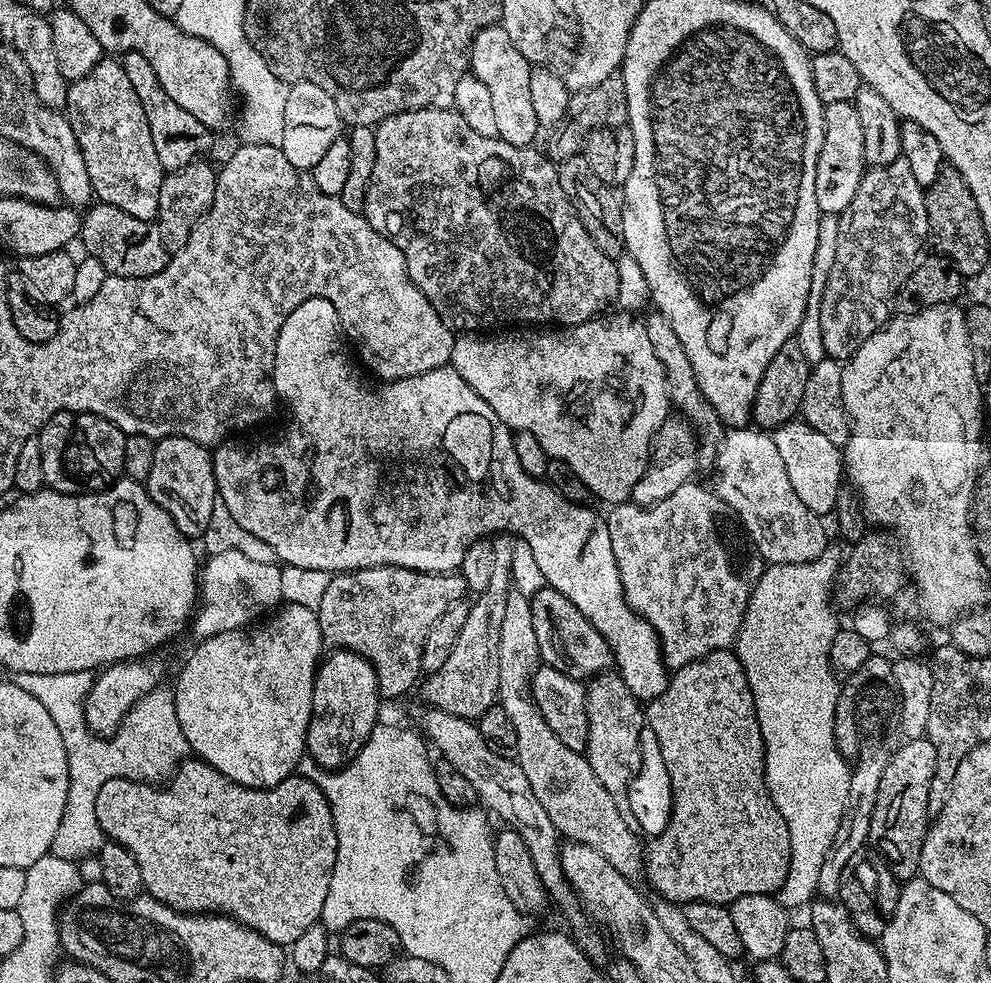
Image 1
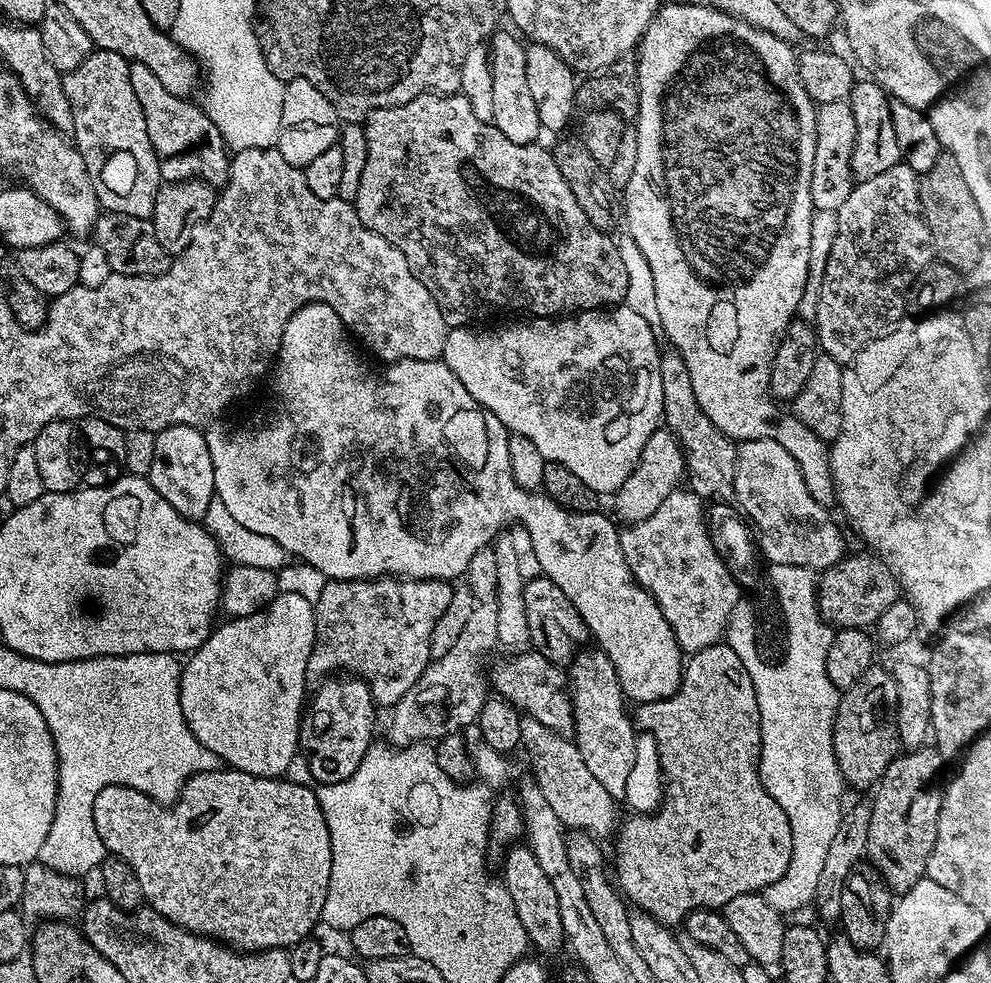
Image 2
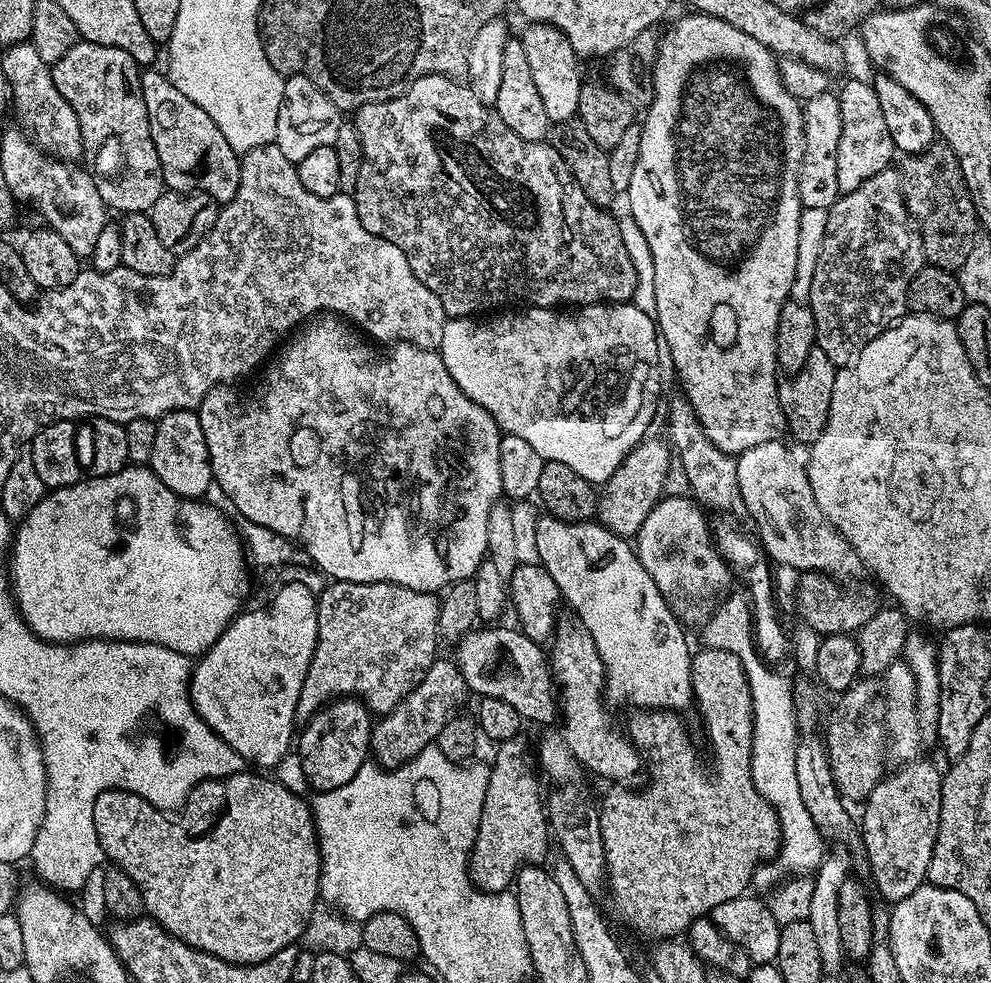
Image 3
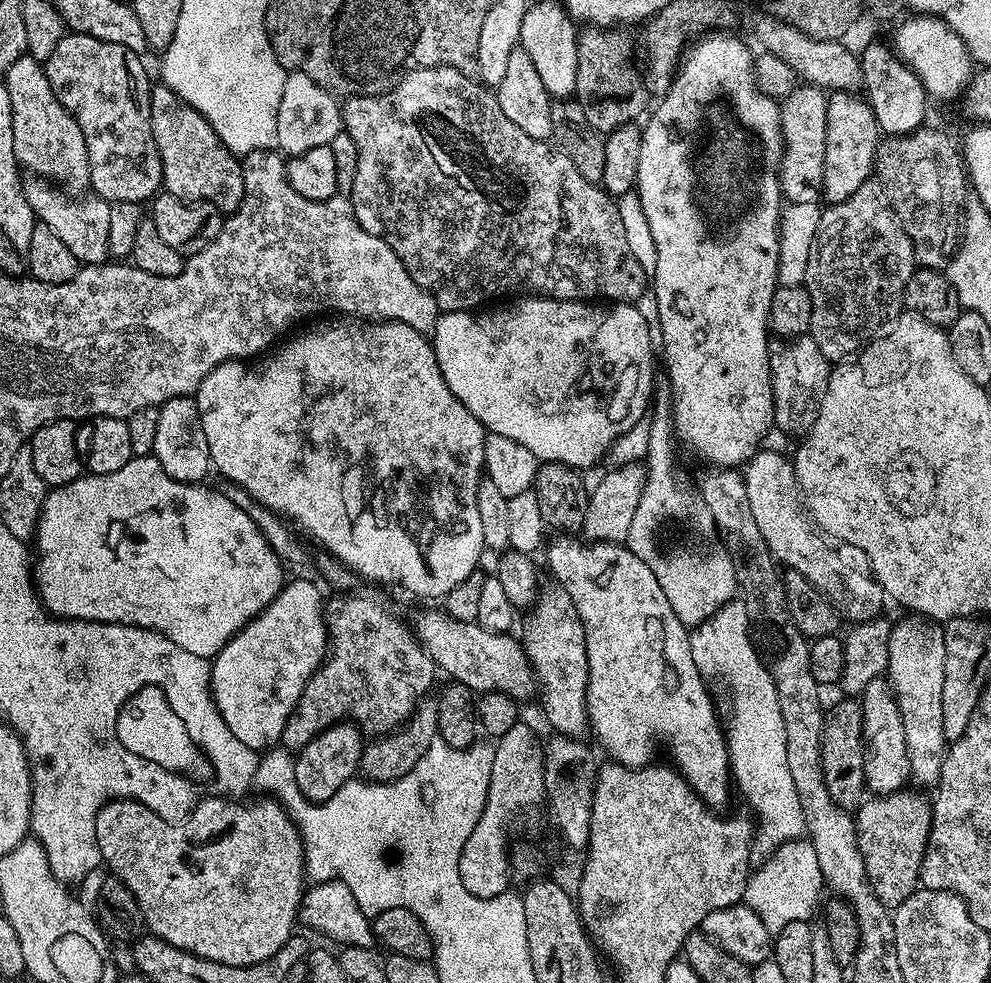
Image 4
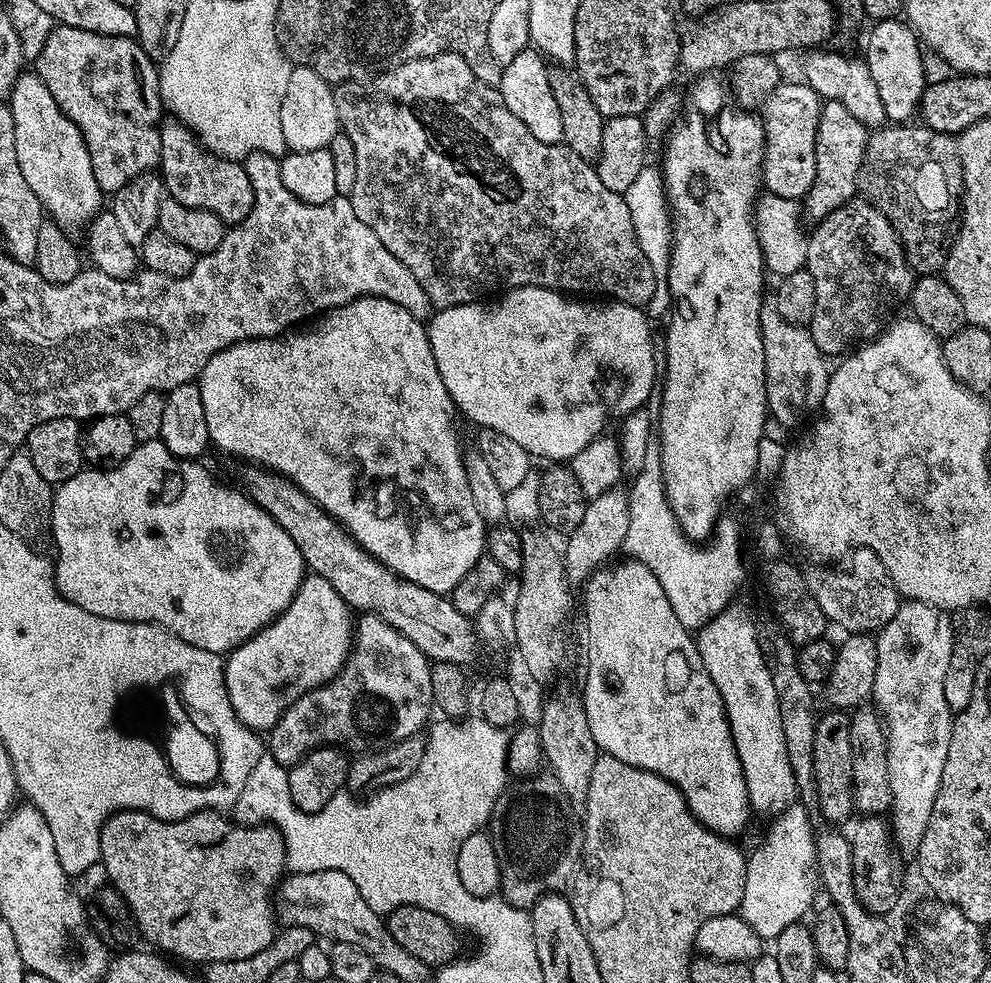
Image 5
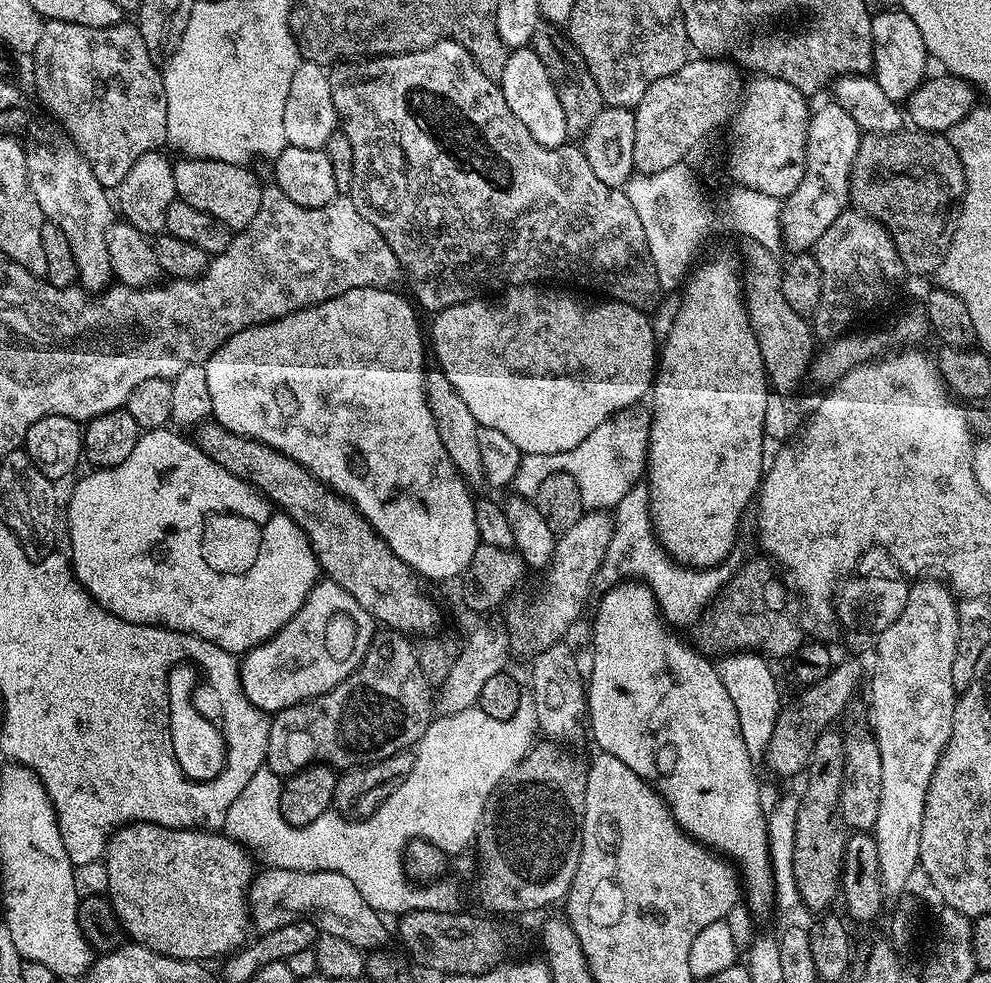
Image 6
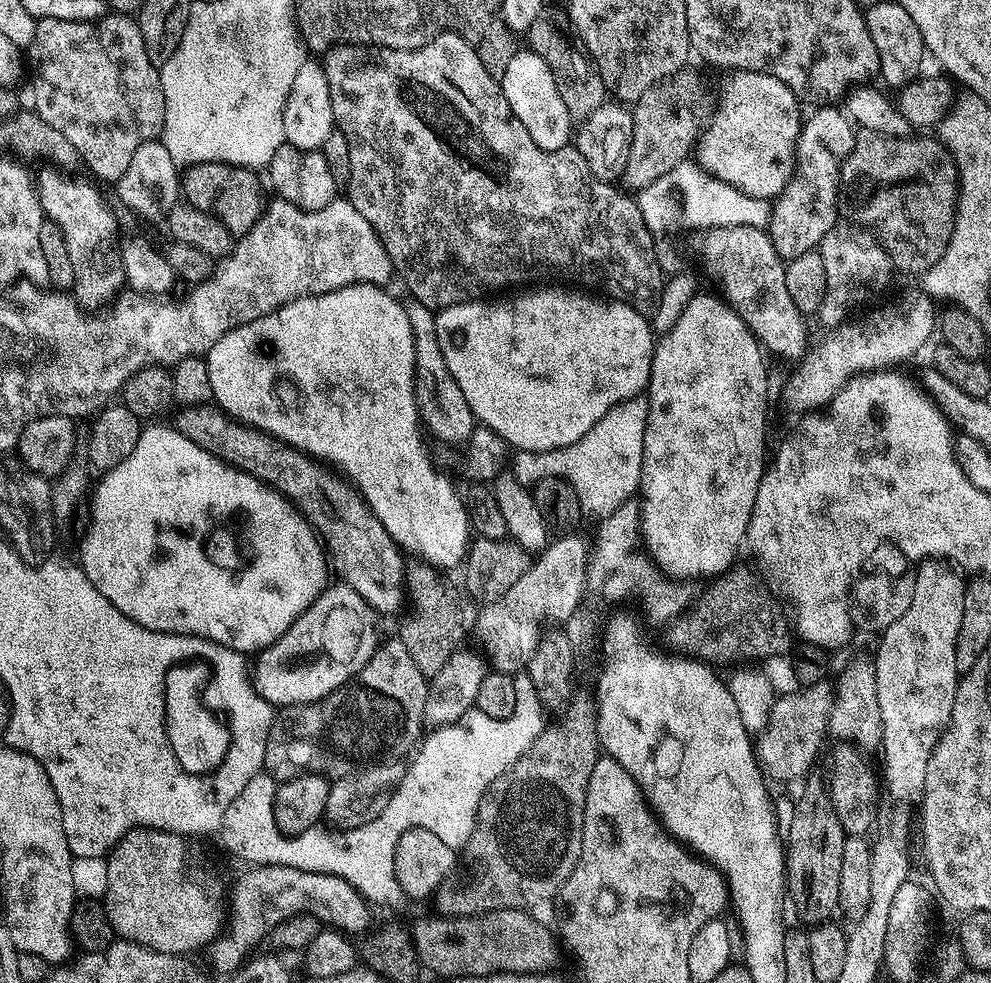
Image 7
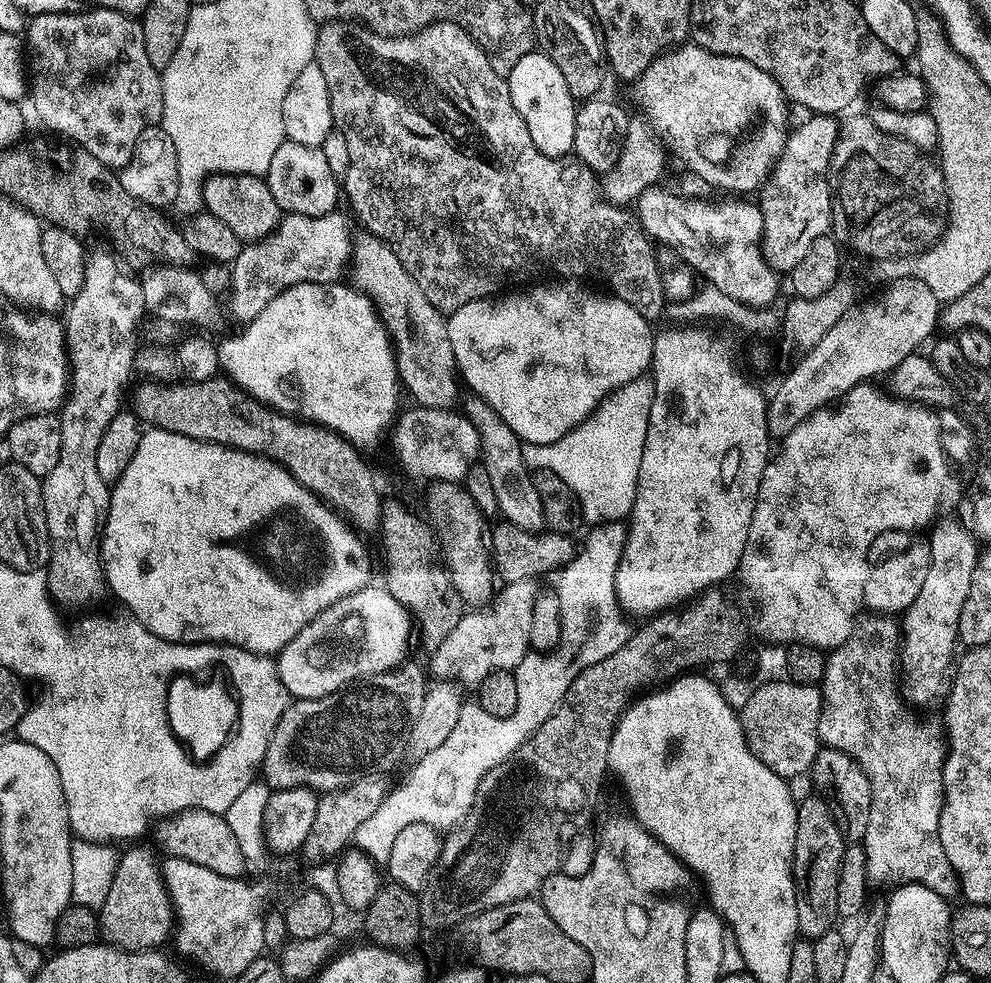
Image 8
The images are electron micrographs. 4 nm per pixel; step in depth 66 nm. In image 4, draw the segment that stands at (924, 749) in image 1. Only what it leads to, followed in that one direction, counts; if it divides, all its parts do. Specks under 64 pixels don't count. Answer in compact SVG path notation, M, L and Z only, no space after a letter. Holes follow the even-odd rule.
M908 791L892 792L889 796L873 795L865 799L854 812L858 850L862 850L866 878L878 896L878 902L890 910L906 902L906 898L910 898L920 884L928 831L932 828L931 799L927 795L915 796Z

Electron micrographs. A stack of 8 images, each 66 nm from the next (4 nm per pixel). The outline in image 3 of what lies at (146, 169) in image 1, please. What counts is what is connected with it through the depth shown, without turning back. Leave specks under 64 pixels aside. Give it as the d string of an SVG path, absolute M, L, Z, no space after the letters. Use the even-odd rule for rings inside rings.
M80 40L70 50L66 50L66 54L62 54L62 58L56 64L51 65L51 69L54 86L58 86L58 94L62 94L62 98L66 98L66 102L70 102L74 114L78 114L78 126L82 126L82 142L84 143L83 159L91 171L94 186L98 186L98 194L102 194L102 198L109 209L116 211L117 208L120 214L129 212L151 213L154 202L158 202L158 198L166 189L164 187L162 166L158 162L158 150L154 150L154 138L150 138L150 122L146 118L146 102L142 102L141 65L137 64L136 59L130 54L126 54L126 50L122 50L118 46L102 46L89 40Z

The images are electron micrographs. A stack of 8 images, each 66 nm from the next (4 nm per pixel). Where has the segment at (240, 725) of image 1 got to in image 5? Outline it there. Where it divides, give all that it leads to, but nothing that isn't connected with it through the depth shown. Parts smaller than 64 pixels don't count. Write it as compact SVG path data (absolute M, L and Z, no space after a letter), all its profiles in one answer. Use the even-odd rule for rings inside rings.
M305 575L298 586L290 606L275 622L254 634L246 642L227 653L224 662L224 681L230 698L230 706L234 706L234 714L248 728L257 734L267 733L278 722L280 715L302 694L322 686L332 680L340 668L348 660L354 643L354 612L348 603L321 576Z

